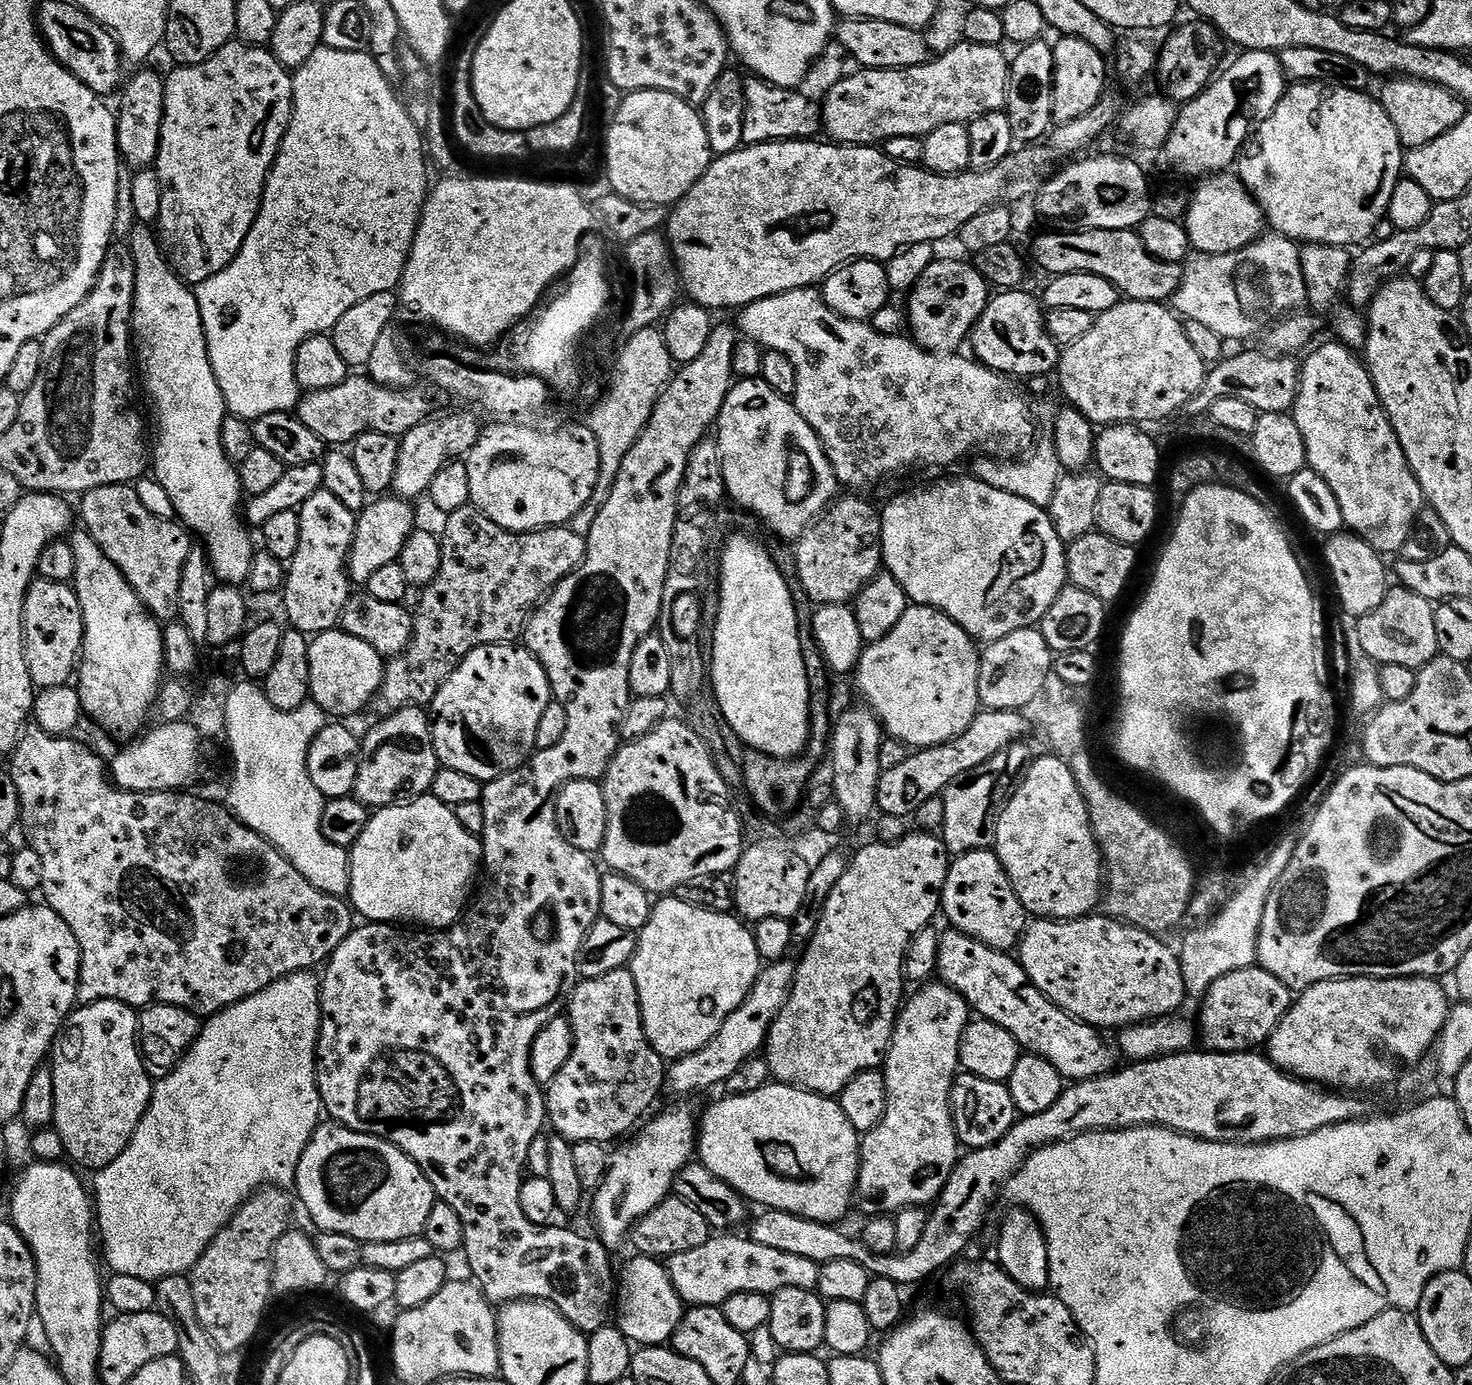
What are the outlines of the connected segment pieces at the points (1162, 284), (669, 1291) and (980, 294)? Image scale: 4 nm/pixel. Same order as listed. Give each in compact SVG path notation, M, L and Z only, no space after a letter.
M1090 228L1072 230L1067 236L1056 230L1047 233L1050 238L1048 265L1043 269L1052 276L1066 274L1094 274L1106 278L1120 291L1121 297L1130 300L1167 301L1184 283L1184 271L1179 263L1161 262L1144 247L1143 239L1132 230Z
M635 1258L624 1268L624 1273L619 1274L620 1290L614 1296L614 1324L619 1328L625 1339L636 1346L664 1346L671 1341L672 1335L676 1333L680 1326L681 1320L686 1315L686 1305L680 1299L676 1292L676 1287L672 1285L667 1267L656 1258Z
M958 261L935 262L923 273L924 281L916 288L916 293L912 296L912 324L916 327L914 339L921 348L926 348L930 352L937 354L948 354L964 340L964 335L969 335L969 326L975 325L980 319L980 315L986 310L990 299L990 285L984 273L979 267L968 268L967 263Z

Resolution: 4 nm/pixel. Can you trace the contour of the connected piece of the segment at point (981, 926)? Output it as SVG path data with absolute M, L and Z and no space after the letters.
M969 850L959 853L959 855L949 863L945 885L942 886L938 895L938 908L943 915L943 919L947 921L953 929L973 938L984 938L984 935L993 927L992 932L993 929L1001 923L1000 915L1004 912L1004 904L1000 901L1000 880L1002 884L1000 860L996 857L995 851L984 851L985 850Z

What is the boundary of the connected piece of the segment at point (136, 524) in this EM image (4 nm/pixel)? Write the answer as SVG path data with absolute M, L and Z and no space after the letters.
M131 485L100 487L87 493L86 500L86 528L100 546L113 546L112 550L110 548L111 560L125 576L131 591L152 604L159 600L175 601L178 585L190 560L188 555L192 552L193 537L189 529L175 519L164 520L160 514L151 513Z

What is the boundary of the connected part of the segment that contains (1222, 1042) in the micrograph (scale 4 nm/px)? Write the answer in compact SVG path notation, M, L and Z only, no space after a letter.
M1257 965L1235 967L1224 973L1211 984L1204 1003L1208 1010L1204 1012L1204 1038L1208 1046L1218 1046L1218 1052L1230 1053L1247 1049L1257 1042L1260 1026L1252 1021L1266 1018L1268 1006L1274 996L1279 979Z

